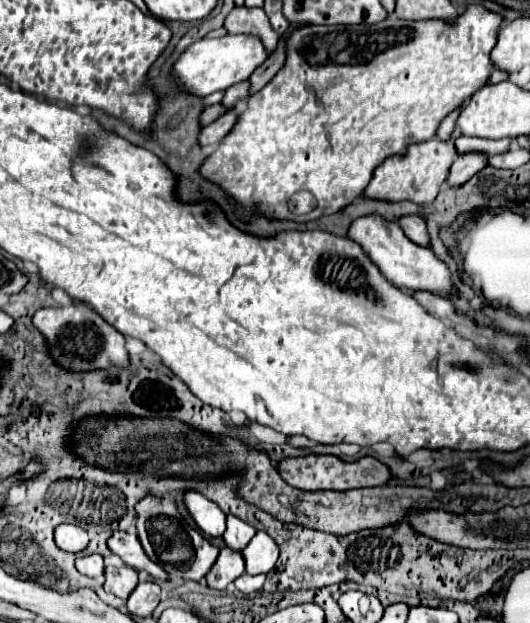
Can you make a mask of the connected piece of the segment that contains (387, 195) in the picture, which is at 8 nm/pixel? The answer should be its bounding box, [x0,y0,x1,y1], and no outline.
[364,139,456,205]

